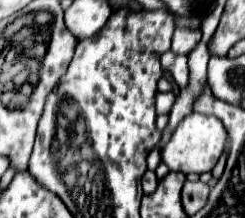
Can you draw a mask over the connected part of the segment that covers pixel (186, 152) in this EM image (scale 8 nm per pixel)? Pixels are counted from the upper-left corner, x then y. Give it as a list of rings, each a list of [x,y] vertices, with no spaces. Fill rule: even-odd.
[[[190,114],[186,116],[172,132],[170,140],[162,146],[160,150],[160,156],[162,156],[162,162],[166,162],[166,166],[172,170],[172,172],[184,172],[184,174],[190,174],[190,172],[196,172],[196,174],[202,174],[202,172],[210,172],[218,158],[222,156],[224,148],[226,148],[226,140],[228,140],[228,134],[222,126],[222,122],[214,116],[208,116],[208,114]]]

